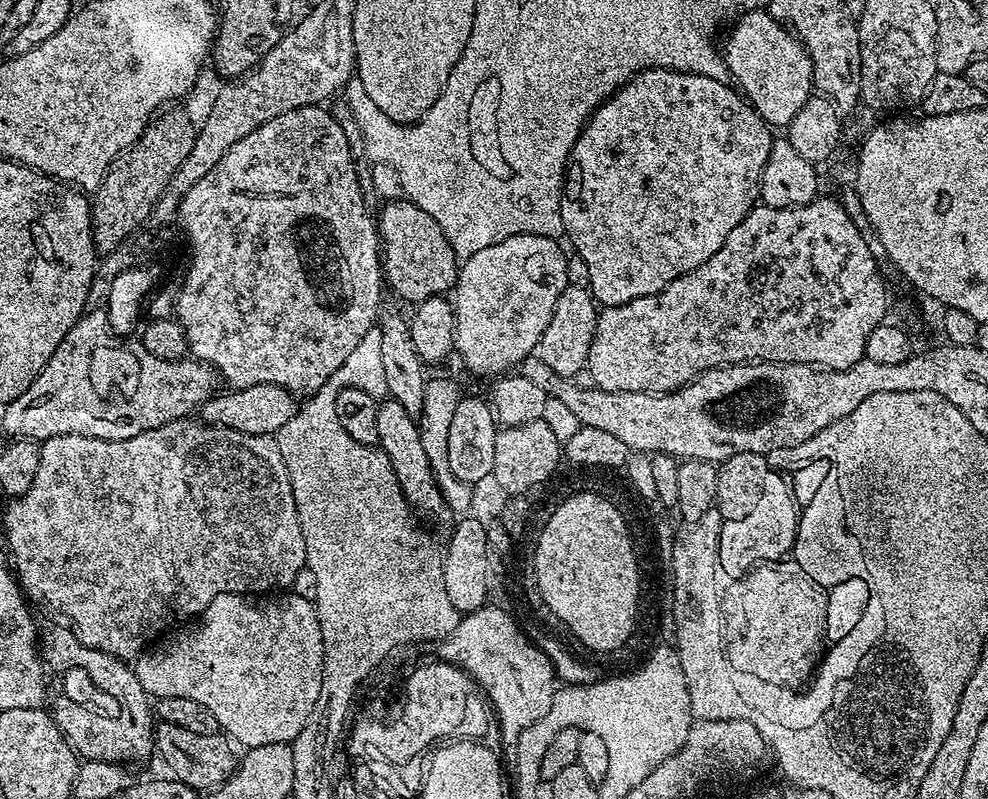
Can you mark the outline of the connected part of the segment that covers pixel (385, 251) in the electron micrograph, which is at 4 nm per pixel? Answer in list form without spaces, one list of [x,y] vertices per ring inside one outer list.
[[[407,198],[389,200],[378,212],[378,235],[382,253],[382,276],[396,296],[419,302],[431,296],[444,296],[456,287],[458,257],[447,231],[433,213]]]

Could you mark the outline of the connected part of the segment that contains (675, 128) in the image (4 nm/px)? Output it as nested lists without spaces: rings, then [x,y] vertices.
[[[647,68],[645,72],[638,72],[627,84],[623,84],[621,88],[617,88],[599,108],[589,117],[584,129],[580,131],[580,137],[576,139],[576,144],[572,148],[570,163],[566,169],[566,179],[564,181],[564,191],[560,198],[560,213],[562,214],[562,222],[564,223],[564,236],[573,244],[575,255],[582,258],[582,262],[586,262],[586,266],[590,270],[590,291],[593,300],[597,305],[604,308],[613,308],[614,306],[622,306],[626,302],[634,302],[634,298],[646,298],[650,294],[658,294],[666,286],[670,286],[670,282],[674,282],[682,274],[686,274],[690,270],[694,270],[698,266],[702,266],[702,262],[706,262],[710,258],[714,258],[714,254],[718,254],[718,250],[722,250],[722,244],[726,242],[726,238],[730,238],[730,232],[734,230],[734,226],[738,226],[738,222],[742,222],[746,218],[746,214],[757,207],[758,193],[760,191],[760,175],[764,169],[764,164],[770,158],[770,150],[774,139],[773,129],[764,123],[756,109],[748,103],[747,99],[735,87],[727,88],[729,85],[722,80],[714,78],[706,78],[699,76],[693,72],[670,72],[658,68]]]

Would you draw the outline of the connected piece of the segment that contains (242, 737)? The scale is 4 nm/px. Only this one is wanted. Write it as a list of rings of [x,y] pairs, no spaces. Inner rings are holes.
[[[238,592],[218,594],[218,598],[214,598],[214,602],[206,606],[195,623],[188,626],[193,628],[185,627],[180,630],[185,632],[177,631],[172,634],[177,636],[169,635],[160,642],[165,644],[157,643],[135,657],[136,677],[138,682],[142,682],[149,697],[181,696],[206,706],[206,710],[210,710],[221,729],[237,745],[244,744],[245,749],[267,744],[291,745],[302,726],[306,726],[314,710],[314,702],[318,702],[318,690],[322,690],[322,626],[318,622],[315,603],[306,598],[280,594],[275,598],[261,599],[264,600],[261,604],[255,604],[252,600],[255,599]]]

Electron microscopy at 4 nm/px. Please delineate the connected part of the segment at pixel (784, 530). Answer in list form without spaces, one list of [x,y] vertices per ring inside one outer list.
[[[773,471],[768,475],[768,484],[764,484],[764,500],[760,500],[760,508],[752,508],[752,512],[734,516],[730,521],[721,521],[719,561],[724,576],[737,580],[759,563],[773,563],[783,559],[793,549],[797,527],[796,502],[785,491],[779,471]]]

